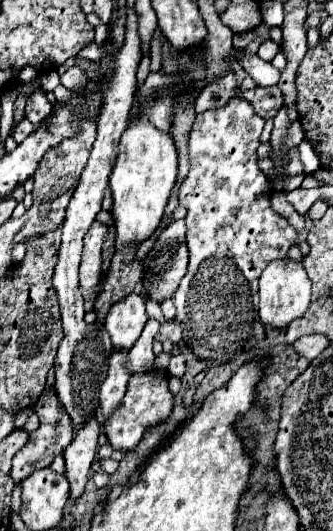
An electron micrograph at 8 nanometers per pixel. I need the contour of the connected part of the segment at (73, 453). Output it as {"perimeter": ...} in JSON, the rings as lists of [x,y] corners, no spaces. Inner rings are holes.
{"perimeter":[[[94,414],[92,422],[86,422],[82,430],[74,430],[72,442],[64,448],[64,460],[66,460],[66,478],[70,480],[70,500],[76,500],[86,486],[90,464],[96,454],[100,436],[100,422]]]}

